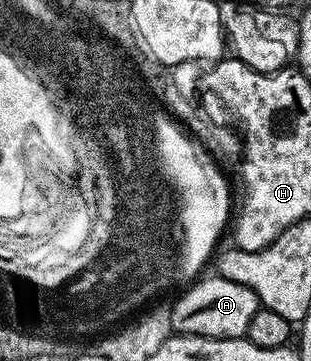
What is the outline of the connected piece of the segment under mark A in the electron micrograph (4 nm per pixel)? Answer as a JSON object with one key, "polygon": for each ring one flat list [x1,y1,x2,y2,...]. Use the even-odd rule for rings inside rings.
{"polygon":[[220,275,202,276,193,281,182,292,182,297,171,305,173,327,177,333,214,337,215,339,235,339,245,337,247,327,251,327,251,319,259,308,255,291,243,287,243,283,235,283]]}

